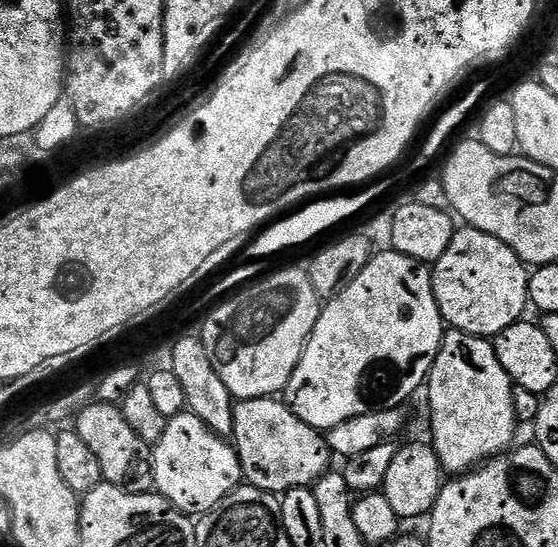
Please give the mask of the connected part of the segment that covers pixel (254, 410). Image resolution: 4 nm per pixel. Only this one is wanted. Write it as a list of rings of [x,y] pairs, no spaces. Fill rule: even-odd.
[[[259,397],[236,401],[232,407],[232,414],[234,423],[231,440],[234,442],[234,448],[244,472],[243,480],[254,488],[283,495],[292,489],[312,487],[333,468],[334,454],[328,447],[327,436],[321,430],[310,427],[310,423],[302,423],[302,419],[298,419],[298,415],[294,415],[292,408],[283,400],[276,397]]]

